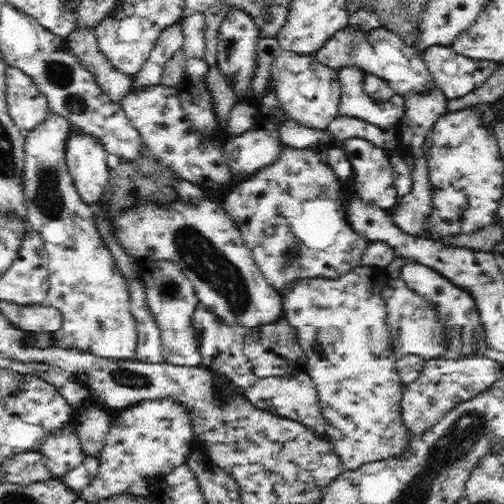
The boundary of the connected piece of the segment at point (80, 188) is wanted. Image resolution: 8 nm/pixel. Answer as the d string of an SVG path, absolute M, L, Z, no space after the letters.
M74 135L69 140L67 161L69 173L80 198L88 207L102 202L111 173L106 163L107 150L97 138L90 135Z

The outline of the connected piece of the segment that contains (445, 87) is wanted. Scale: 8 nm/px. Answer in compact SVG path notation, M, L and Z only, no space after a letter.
M433 46L423 59L437 88L449 99L480 88L502 66L500 62L456 54L450 46Z

